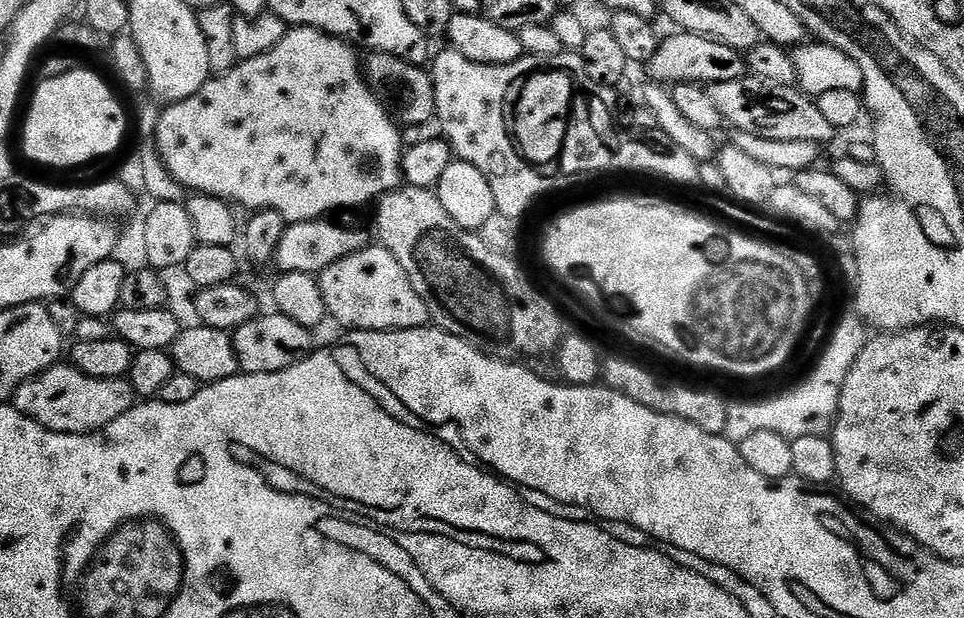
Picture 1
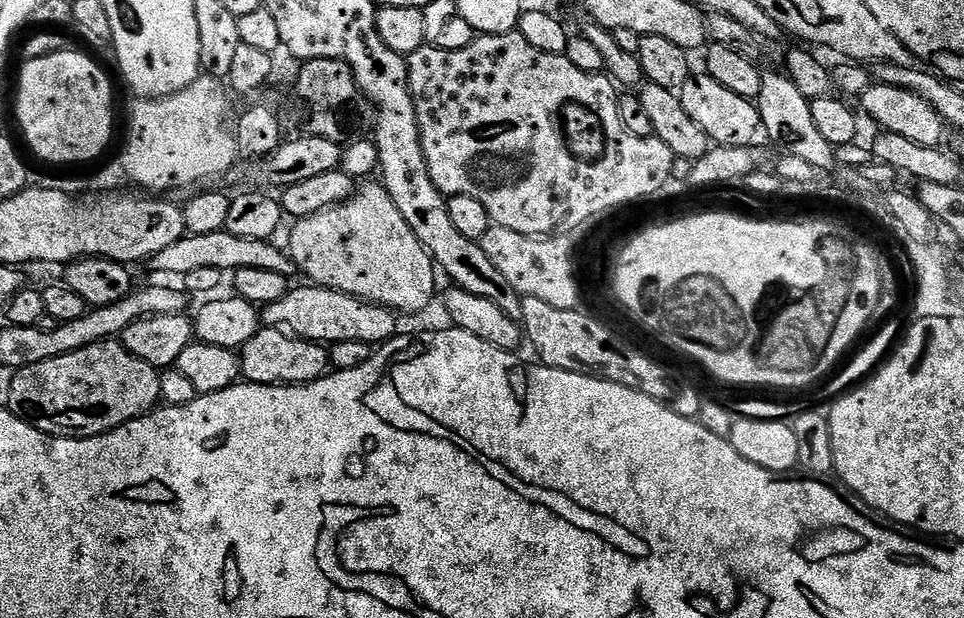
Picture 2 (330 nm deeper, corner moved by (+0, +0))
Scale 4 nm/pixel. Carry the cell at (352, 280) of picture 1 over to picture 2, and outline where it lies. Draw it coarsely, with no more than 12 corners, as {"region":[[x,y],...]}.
{"region":[[379,182],[293,223],[313,285],[424,312],[438,269]]}

